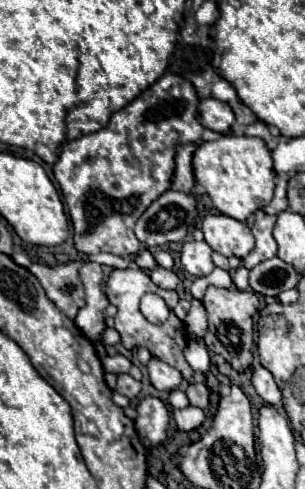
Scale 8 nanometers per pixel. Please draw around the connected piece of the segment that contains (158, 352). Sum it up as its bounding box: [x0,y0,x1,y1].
[105,269,193,379]

